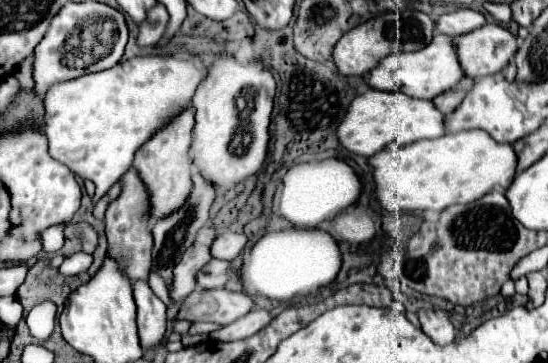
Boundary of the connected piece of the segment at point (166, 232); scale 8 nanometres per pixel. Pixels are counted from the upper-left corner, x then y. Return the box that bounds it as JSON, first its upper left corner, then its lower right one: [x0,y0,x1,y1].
[151,170,217,286]

